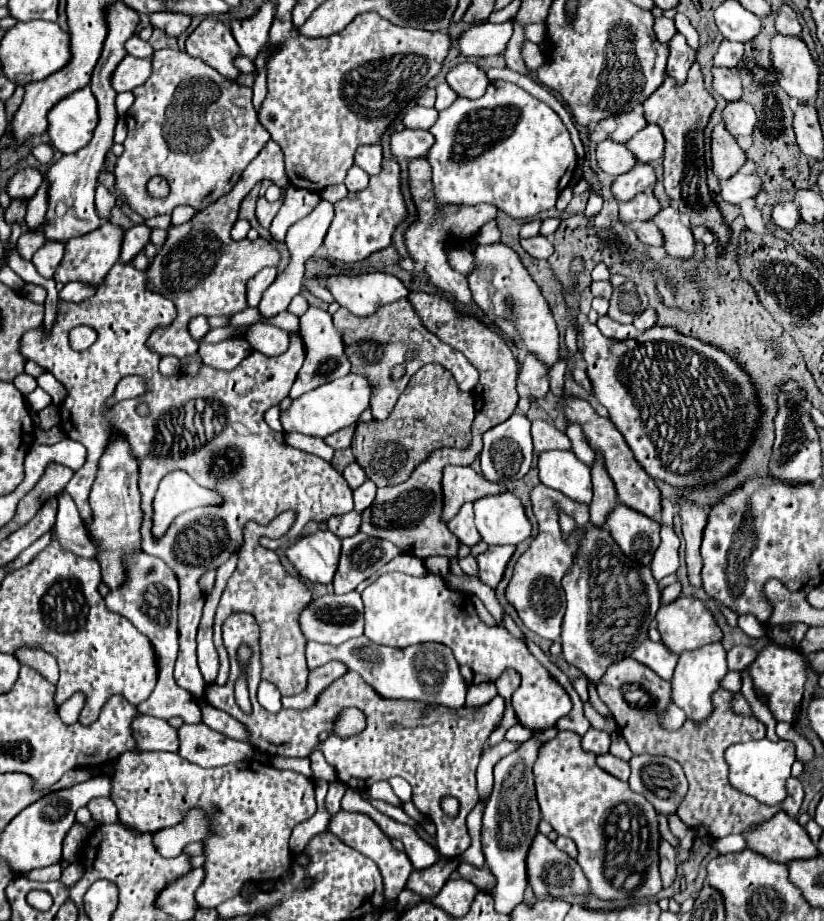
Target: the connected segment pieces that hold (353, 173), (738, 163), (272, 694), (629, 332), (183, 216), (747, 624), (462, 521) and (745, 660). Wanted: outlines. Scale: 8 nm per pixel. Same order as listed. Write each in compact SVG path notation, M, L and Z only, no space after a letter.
M354 165L354 167L348 171L344 185L348 187L348 191L362 191L362 189L366 189L366 185L368 185L368 175L366 175L360 167Z
M722 123L712 129L712 171L720 181L732 177L746 161L744 151Z
M262 681L262 683L258 685L258 703L260 703L264 709L276 713L276 711L282 707L282 705L280 705L280 691L278 691L272 683Z
M608 315L600 317L598 319L598 329L602 331L602 335L610 337L610 339L618 339L618 341L624 341L624 339L630 339L630 337L638 337L640 331L634 327L634 325L622 325L622 323L616 323L612 321Z
M176 207L174 211L172 211L172 223L176 225L180 225L180 223L184 223L184 221L190 221L192 219L192 215L196 213L196 209L192 209L192 207Z
M740 615L738 617L738 627L748 635L748 637L764 637L766 635L766 627L754 617L754 615Z
M464 503L460 507L460 511L456 513L456 517L452 517L446 525L460 539L460 543L464 543L464 545L474 545L474 543L480 541L480 535L476 533L476 527L474 527L472 503Z
M736 645L728 651L728 669L730 671L742 671L744 667L750 665L752 657L756 655L756 651L752 651L750 647L744 645Z

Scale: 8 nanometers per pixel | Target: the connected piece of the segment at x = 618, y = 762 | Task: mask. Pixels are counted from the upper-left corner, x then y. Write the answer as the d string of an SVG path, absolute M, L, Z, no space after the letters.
M612 753L598 755L598 757L596 757L596 763L598 763L604 771L608 771L610 775L618 777L620 781L628 781L628 777L630 777L630 767L628 767L628 763L622 761L622 759L618 759L618 757L614 757Z

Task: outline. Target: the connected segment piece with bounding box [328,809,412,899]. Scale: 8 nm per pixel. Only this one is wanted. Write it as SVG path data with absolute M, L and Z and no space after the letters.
M340 809L336 815L330 817L328 831L334 833L344 843L348 843L352 849L356 849L362 855L370 857L378 865L378 869L380 869L380 873L384 877L384 891L388 893L388 899L396 899L398 897L398 893L404 889L404 885L406 885L406 881L408 881L408 877L412 873L412 863L410 863L410 859L408 859L408 855L404 851L396 851L392 847L392 843L386 837L386 833L368 815Z

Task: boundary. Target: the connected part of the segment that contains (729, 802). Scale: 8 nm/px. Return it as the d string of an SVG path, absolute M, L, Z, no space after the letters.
M626 657L618 663L612 663L606 673L602 675L600 683L596 685L598 697L606 703L610 713L614 715L620 735L626 739L634 755L648 753L648 755L666 755L676 759L690 783L690 793L686 793L684 801L678 807L678 817L688 825L704 825L714 839L726 837L732 833L742 833L750 825L758 825L762 821L768 821L774 813L784 809L790 817L796 817L800 805L802 805L802 785L796 777L792 781L786 781L786 799L778 805L764 805L758 799L738 791L730 785L728 779L728 763L724 759L724 751L734 743L746 743L754 739L766 737L766 725L758 721L752 715L740 715L734 713L732 701L734 693L726 689L718 689L712 695L712 703L716 705L716 711L712 711L712 717L704 721L704 725L694 725L692 721L686 721L682 729L678 731L662 731L662 727L656 721L656 715L666 709L670 703L670 683L660 679L652 669L646 665Z

